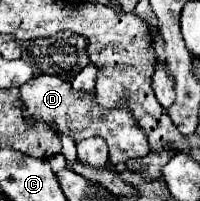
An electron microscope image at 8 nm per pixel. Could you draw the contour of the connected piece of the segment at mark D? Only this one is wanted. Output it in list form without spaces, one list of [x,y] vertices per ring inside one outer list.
[[[41,74],[29,80],[29,84],[23,84],[19,88],[19,102],[23,106],[23,116],[27,122],[45,122],[51,130],[71,136],[75,142],[101,136],[109,146],[111,164],[127,162],[131,158],[143,158],[149,154],[147,136],[137,128],[137,122],[129,116],[129,108],[121,106],[115,110],[105,110],[95,102],[93,94],[75,92],[71,88],[71,82],[65,82],[63,78]]]

